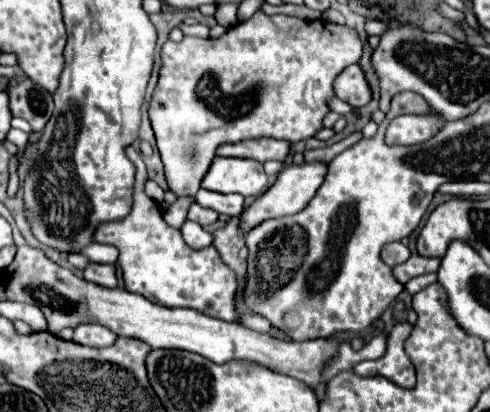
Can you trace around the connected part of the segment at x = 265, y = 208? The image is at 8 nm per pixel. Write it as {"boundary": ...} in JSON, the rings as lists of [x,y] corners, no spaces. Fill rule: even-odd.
{"boundary":[[[304,162],[304,164],[292,164],[292,166],[286,166],[276,182],[264,192],[260,194],[252,206],[242,214],[242,230],[248,232],[248,228],[254,228],[256,224],[268,220],[268,218],[278,218],[278,216],[292,216],[296,212],[300,212],[316,194],[316,190],[322,186],[324,178],[326,178],[326,172],[328,172],[328,164],[324,162]]]}

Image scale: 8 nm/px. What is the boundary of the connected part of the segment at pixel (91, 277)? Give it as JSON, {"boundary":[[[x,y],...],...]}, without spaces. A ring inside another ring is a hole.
{"boundary":[[[90,262],[84,270],[84,278],[88,282],[94,282],[94,284],[104,286],[104,288],[116,288],[118,286],[114,264],[94,264],[94,262]]]}

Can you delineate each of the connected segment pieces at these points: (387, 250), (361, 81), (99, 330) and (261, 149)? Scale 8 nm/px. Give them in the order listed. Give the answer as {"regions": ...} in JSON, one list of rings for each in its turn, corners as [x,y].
{"regions":[[[[392,242],[383,247],[381,257],[387,264],[391,264],[389,265],[391,268],[397,266],[395,265],[395,260],[397,256],[398,264],[401,264],[411,256],[411,252],[409,248],[403,245],[401,242]]],[[[358,64],[344,68],[336,76],[334,94],[336,94],[336,98],[344,100],[352,108],[362,108],[372,100],[372,92],[370,92],[368,82],[366,82],[362,68]]],[[[80,324],[74,329],[74,342],[96,348],[111,346],[117,337],[114,332],[99,324]]],[[[258,138],[258,140],[242,140],[242,142],[230,142],[220,144],[216,150],[216,156],[232,156],[232,158],[250,158],[258,162],[266,160],[284,160],[290,150],[290,142],[276,140],[276,138]]]]}

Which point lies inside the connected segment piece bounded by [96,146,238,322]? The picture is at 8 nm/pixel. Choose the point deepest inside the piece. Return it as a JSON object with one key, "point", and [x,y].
{"point":[156,263]}

